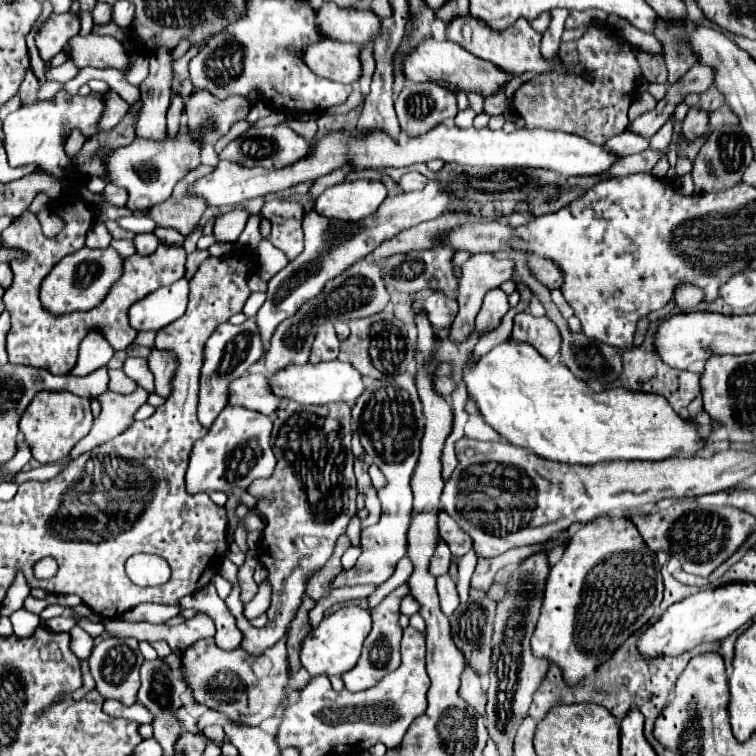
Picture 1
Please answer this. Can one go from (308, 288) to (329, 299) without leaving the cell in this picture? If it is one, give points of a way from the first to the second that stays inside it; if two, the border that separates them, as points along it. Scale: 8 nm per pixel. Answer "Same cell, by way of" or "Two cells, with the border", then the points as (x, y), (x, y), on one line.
Two cells, with the border (297, 314), (304, 304), (309, 303), (309, 301), (312, 301), (312, 298), (319, 296), (324, 291), (326, 284), (330, 280), (341, 274)

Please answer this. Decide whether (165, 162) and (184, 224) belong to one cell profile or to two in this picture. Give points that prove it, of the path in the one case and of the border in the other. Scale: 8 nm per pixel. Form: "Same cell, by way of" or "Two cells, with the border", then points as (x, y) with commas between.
Two cells, with the border (151, 208), (168, 200), (172, 196), (177, 183), (184, 176), (187, 176), (190, 170), (196, 168)

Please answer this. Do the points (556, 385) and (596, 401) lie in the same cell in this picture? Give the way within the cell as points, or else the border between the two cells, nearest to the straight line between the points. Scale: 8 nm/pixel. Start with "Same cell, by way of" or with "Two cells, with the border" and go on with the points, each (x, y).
Same cell, by way of (597, 398)

